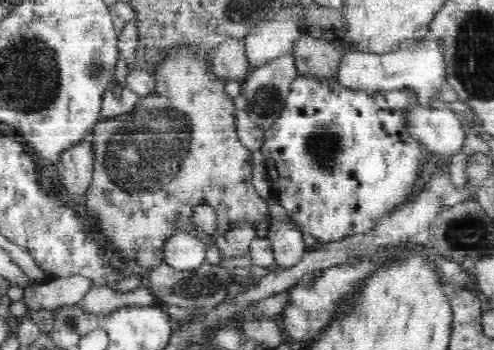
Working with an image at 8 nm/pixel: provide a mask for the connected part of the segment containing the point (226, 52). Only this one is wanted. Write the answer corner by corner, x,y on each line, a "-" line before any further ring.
227,40
214,49
212,69
208,73
228,79
232,84
242,84
250,70
245,40

